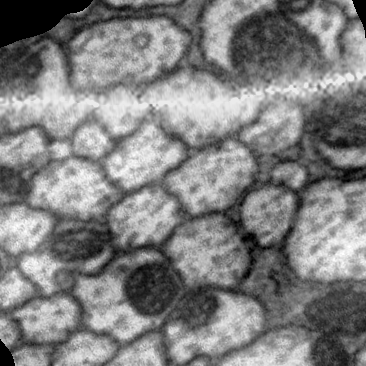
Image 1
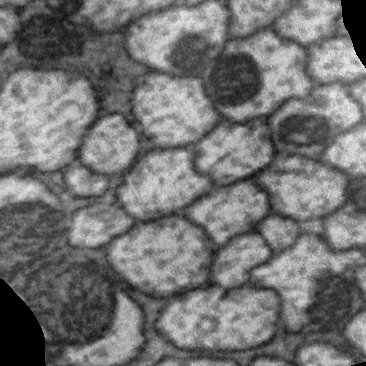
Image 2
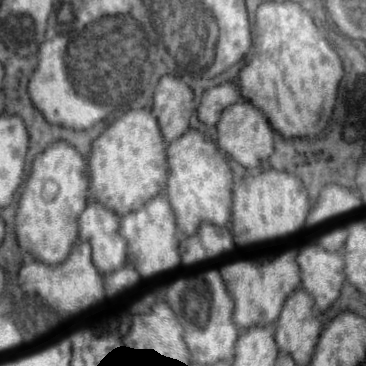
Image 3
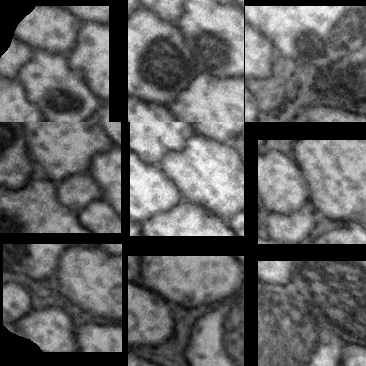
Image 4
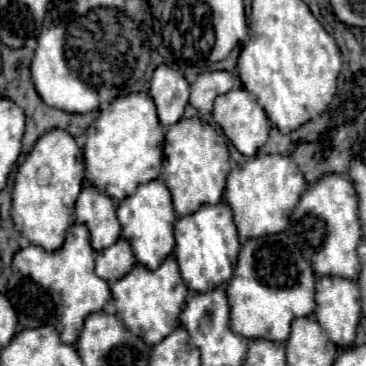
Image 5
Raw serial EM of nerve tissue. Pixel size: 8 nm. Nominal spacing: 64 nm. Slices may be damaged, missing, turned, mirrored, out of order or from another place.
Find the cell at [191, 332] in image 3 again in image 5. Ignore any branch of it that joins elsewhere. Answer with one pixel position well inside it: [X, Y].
[206, 317]

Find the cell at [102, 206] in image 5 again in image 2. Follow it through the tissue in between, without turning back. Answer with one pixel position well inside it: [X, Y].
[231, 267]

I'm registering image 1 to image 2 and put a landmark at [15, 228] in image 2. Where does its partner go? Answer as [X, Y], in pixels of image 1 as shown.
[354, 121]

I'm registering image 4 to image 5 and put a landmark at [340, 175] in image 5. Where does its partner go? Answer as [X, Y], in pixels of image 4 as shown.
[270, 57]

